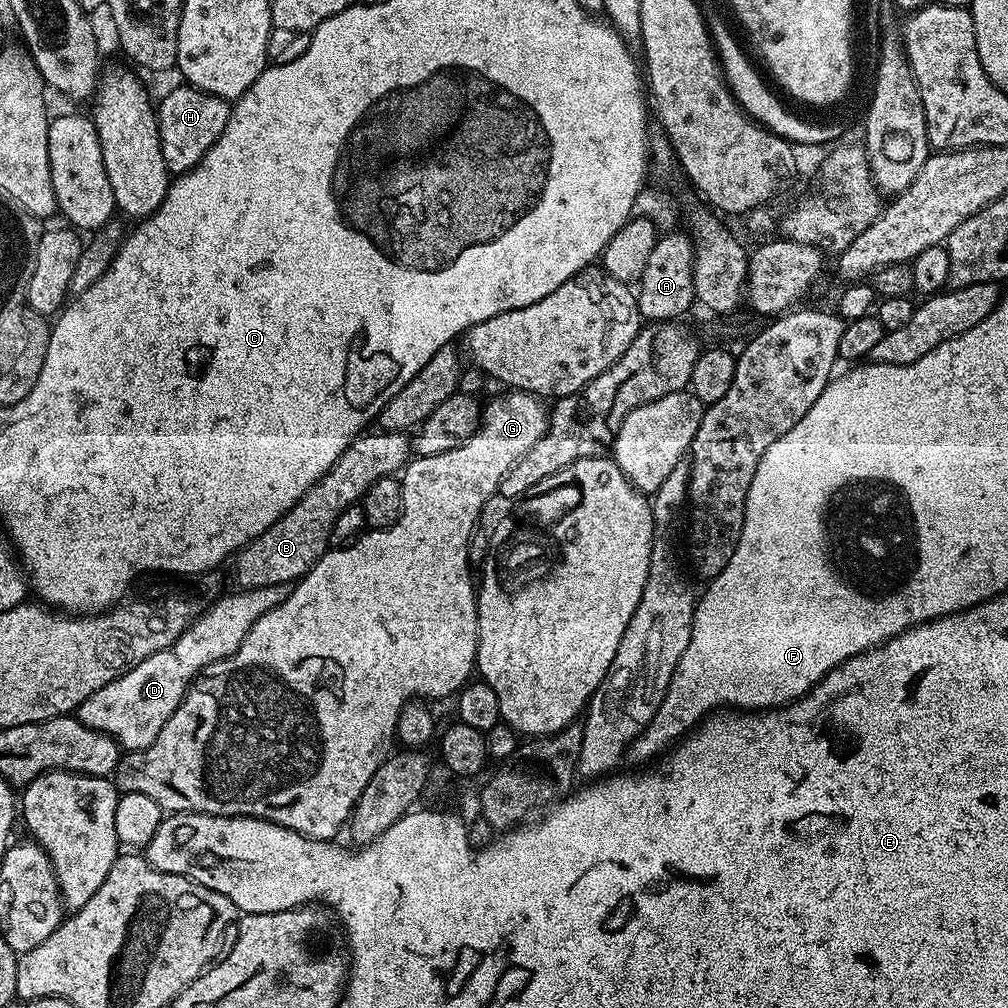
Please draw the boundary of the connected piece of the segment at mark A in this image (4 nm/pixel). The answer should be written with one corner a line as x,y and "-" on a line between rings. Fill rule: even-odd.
668,230
659,237
646,262
646,270
638,282
636,301
640,307
641,317
648,322
676,322
696,300
694,290
694,254
695,247
687,231

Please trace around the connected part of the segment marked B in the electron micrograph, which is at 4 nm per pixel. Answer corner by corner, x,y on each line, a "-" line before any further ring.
375,431
357,436
338,462
330,466
326,475
291,510
282,514
270,530
235,553
236,580
241,589
291,585
299,580
329,551
330,530
338,514
342,514
346,506
361,503
366,490
370,490
378,478
396,476
405,467
410,456
409,437
403,432

